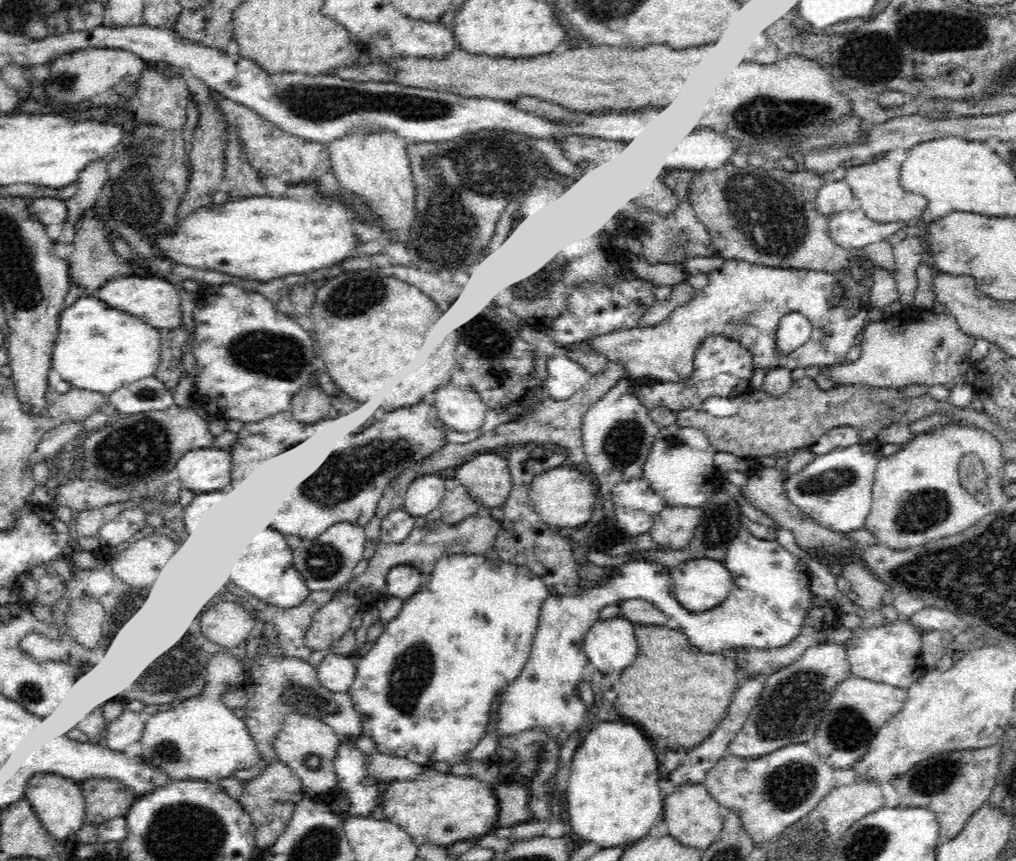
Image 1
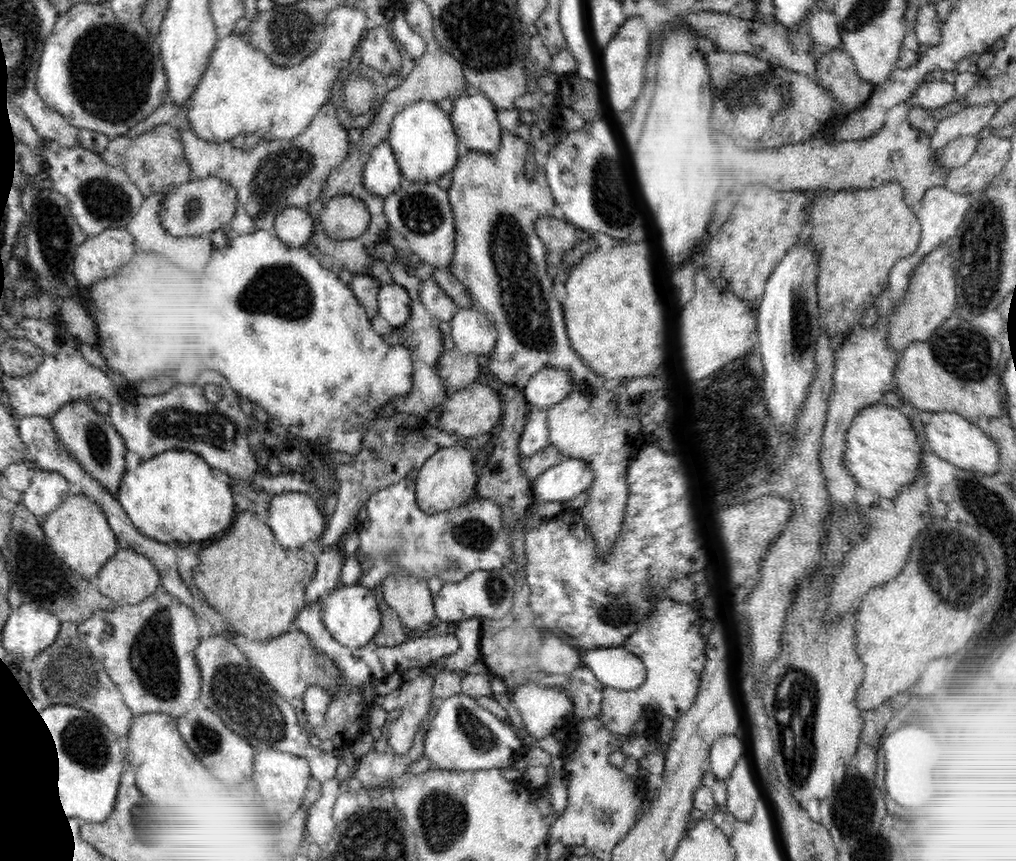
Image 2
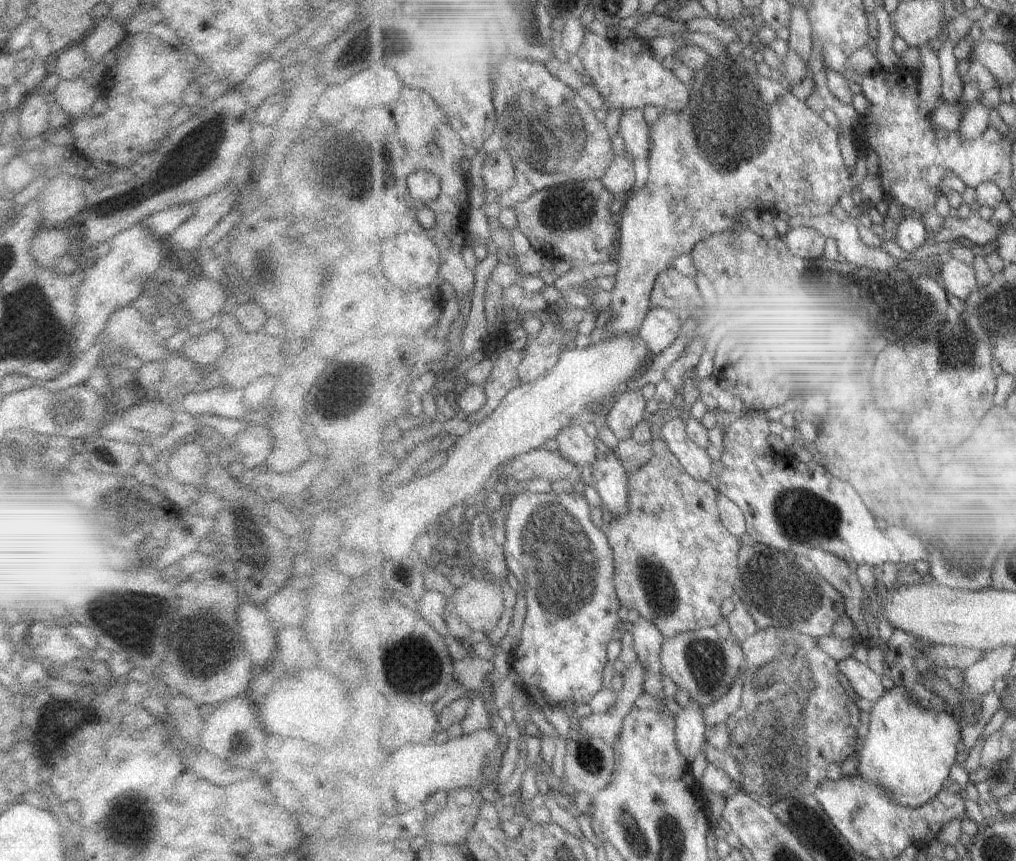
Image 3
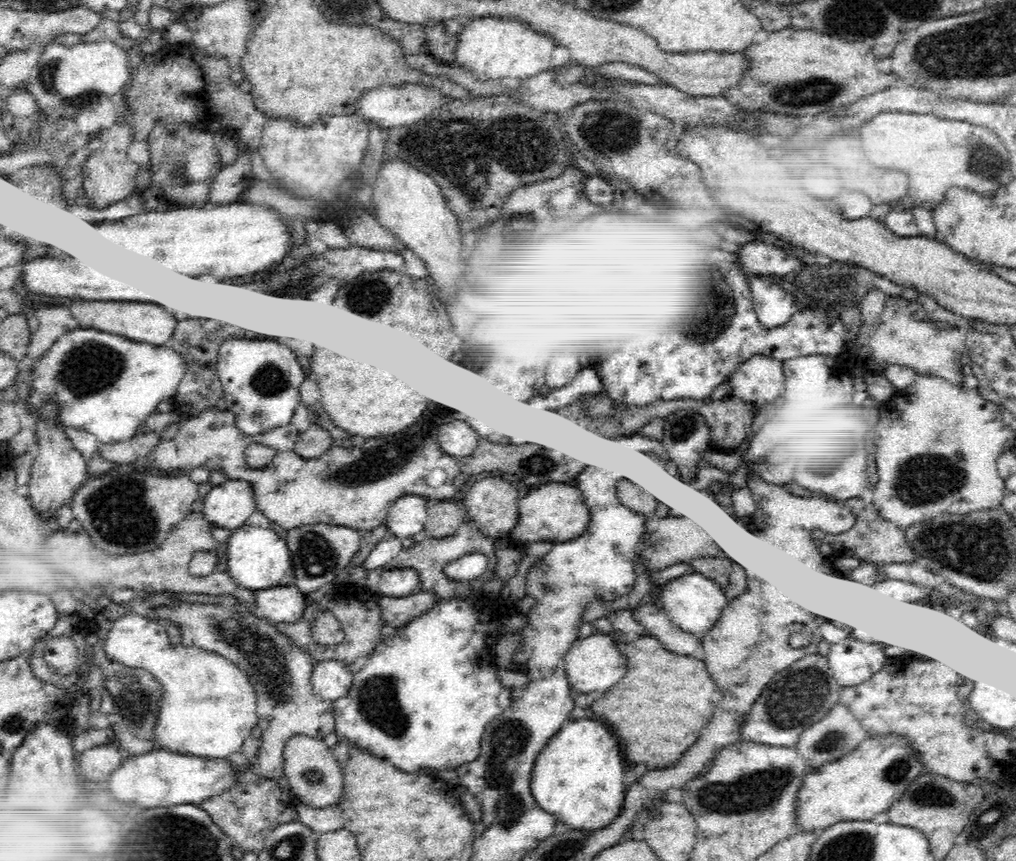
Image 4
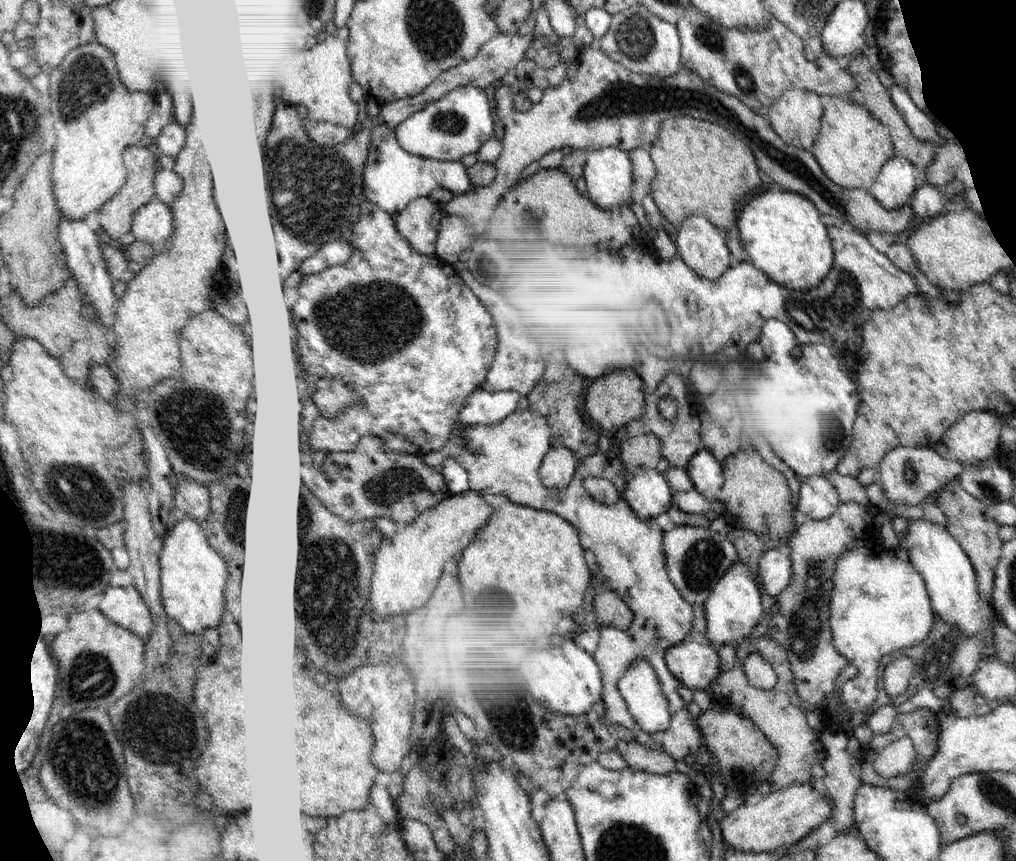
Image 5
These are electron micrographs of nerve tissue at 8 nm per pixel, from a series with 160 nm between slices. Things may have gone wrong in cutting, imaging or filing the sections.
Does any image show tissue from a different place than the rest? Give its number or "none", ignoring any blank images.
3

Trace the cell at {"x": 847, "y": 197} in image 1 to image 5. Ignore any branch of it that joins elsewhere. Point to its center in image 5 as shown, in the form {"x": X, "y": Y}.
{"x": 152, "y": 223}

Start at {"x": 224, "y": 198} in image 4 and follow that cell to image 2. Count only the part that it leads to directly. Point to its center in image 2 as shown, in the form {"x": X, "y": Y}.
{"x": 891, "y": 154}

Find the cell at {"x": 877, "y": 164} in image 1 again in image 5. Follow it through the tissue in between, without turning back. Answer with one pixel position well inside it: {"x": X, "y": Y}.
{"x": 116, "y": 213}

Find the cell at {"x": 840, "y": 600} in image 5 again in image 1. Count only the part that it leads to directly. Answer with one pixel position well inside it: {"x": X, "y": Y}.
{"x": 199, "y": 739}

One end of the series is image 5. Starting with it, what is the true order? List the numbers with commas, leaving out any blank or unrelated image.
5, 4, 2, 1

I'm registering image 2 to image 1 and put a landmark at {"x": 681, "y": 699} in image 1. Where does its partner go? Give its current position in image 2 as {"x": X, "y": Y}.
{"x": 247, "y": 585}

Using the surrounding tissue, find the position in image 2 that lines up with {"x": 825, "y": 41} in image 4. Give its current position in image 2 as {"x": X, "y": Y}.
{"x": 838, "y": 763}

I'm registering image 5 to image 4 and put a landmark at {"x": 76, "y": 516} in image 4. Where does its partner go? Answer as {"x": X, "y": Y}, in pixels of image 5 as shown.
{"x": 764, "y": 802}

